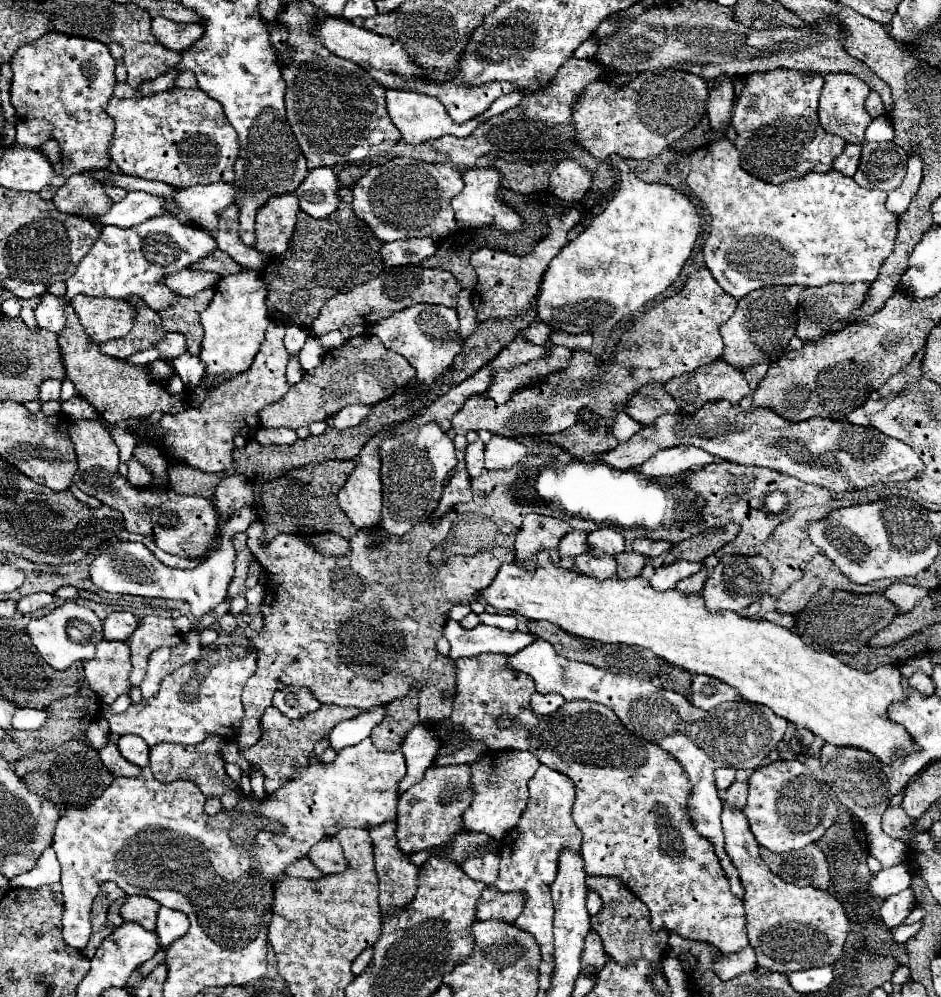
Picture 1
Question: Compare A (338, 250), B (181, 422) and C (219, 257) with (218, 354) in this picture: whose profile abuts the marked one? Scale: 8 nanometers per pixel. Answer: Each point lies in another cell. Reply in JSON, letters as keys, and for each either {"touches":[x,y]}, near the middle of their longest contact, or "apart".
{"A":{"touches":[266,296]},"B":{"touches":[257,352]},"C":{"touches":[232,274]}}

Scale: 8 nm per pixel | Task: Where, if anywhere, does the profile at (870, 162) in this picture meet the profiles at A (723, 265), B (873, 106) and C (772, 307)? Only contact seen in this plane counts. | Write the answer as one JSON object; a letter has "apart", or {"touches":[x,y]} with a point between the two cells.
{"A":{"touches":[866,187]},"B":"apart","C":"apart"}

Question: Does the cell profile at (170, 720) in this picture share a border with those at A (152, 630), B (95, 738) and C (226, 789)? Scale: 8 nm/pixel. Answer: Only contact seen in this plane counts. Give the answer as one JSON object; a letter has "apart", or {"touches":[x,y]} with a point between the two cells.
{"A":{"touches":[153,652]},"B":{"touches":[108,725]},"C":{"touches":[194,743]}}

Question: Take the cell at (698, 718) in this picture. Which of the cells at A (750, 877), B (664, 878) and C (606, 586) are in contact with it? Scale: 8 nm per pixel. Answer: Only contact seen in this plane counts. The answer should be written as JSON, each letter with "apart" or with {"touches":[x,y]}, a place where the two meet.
{"A":{"touches":[728,855]},"B":{"touches":[687,779]},"C":{"touches":[767,707]}}

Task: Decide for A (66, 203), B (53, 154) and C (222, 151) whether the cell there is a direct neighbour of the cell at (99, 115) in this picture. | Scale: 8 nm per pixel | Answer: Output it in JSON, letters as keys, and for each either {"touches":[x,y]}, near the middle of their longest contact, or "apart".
{"A":{"touches":[78,173]},"B":{"touches":[59,149]},"C":{"touches":[113,130]}}

